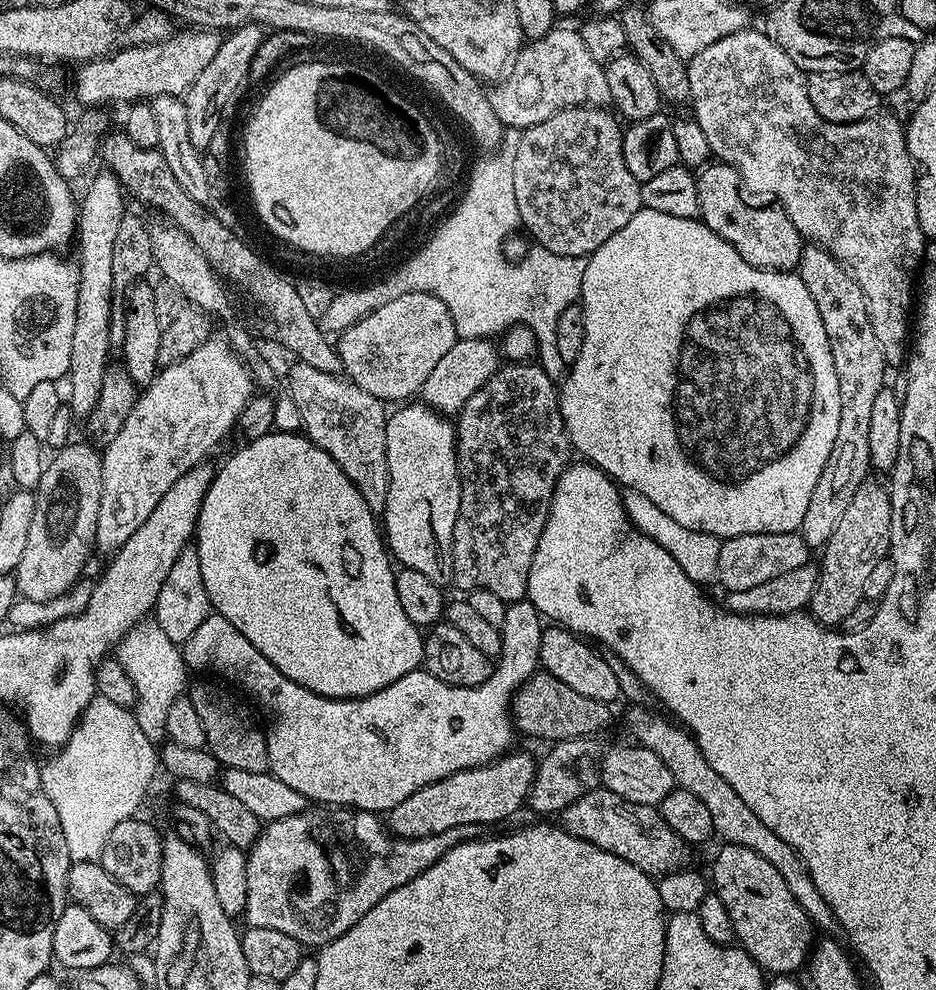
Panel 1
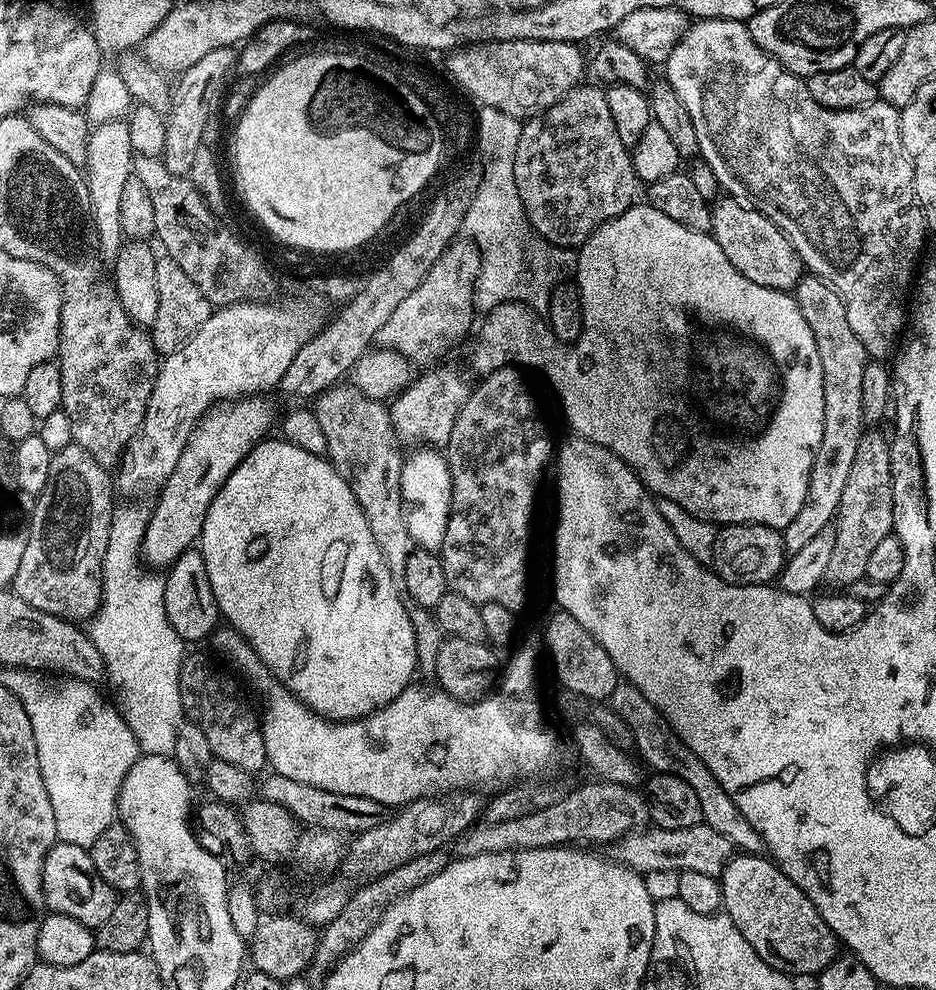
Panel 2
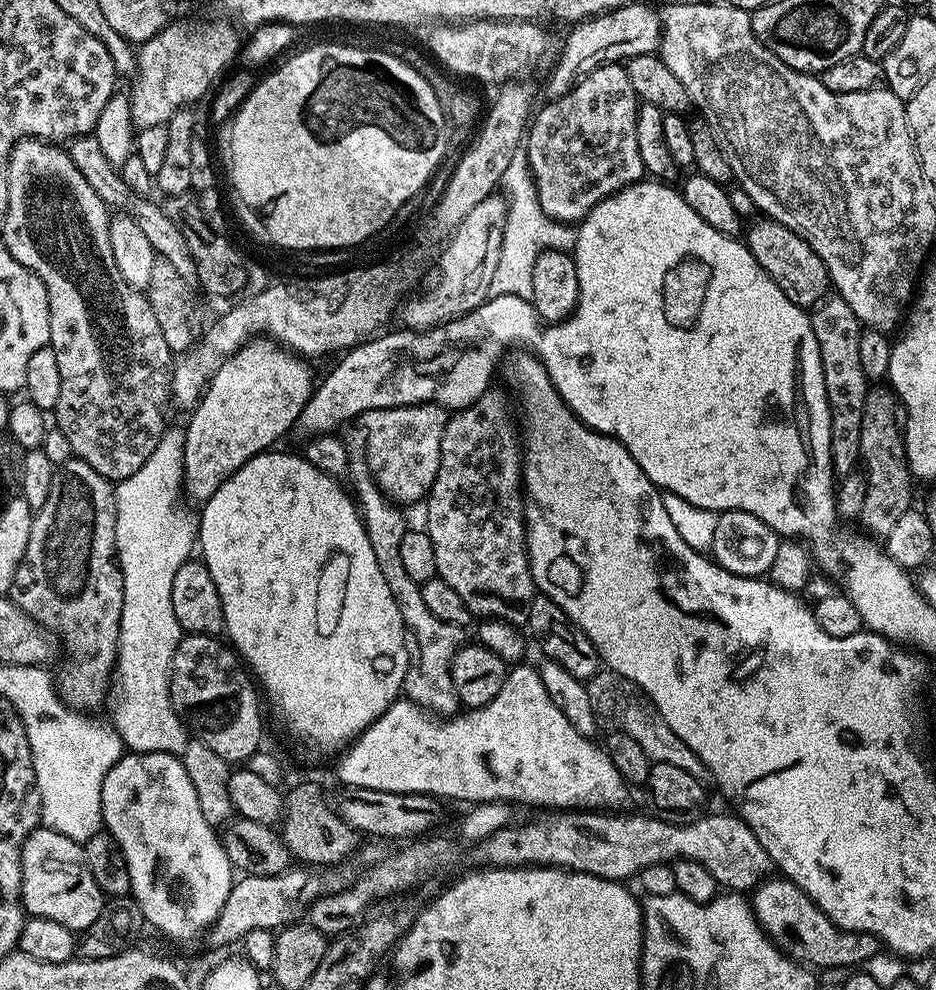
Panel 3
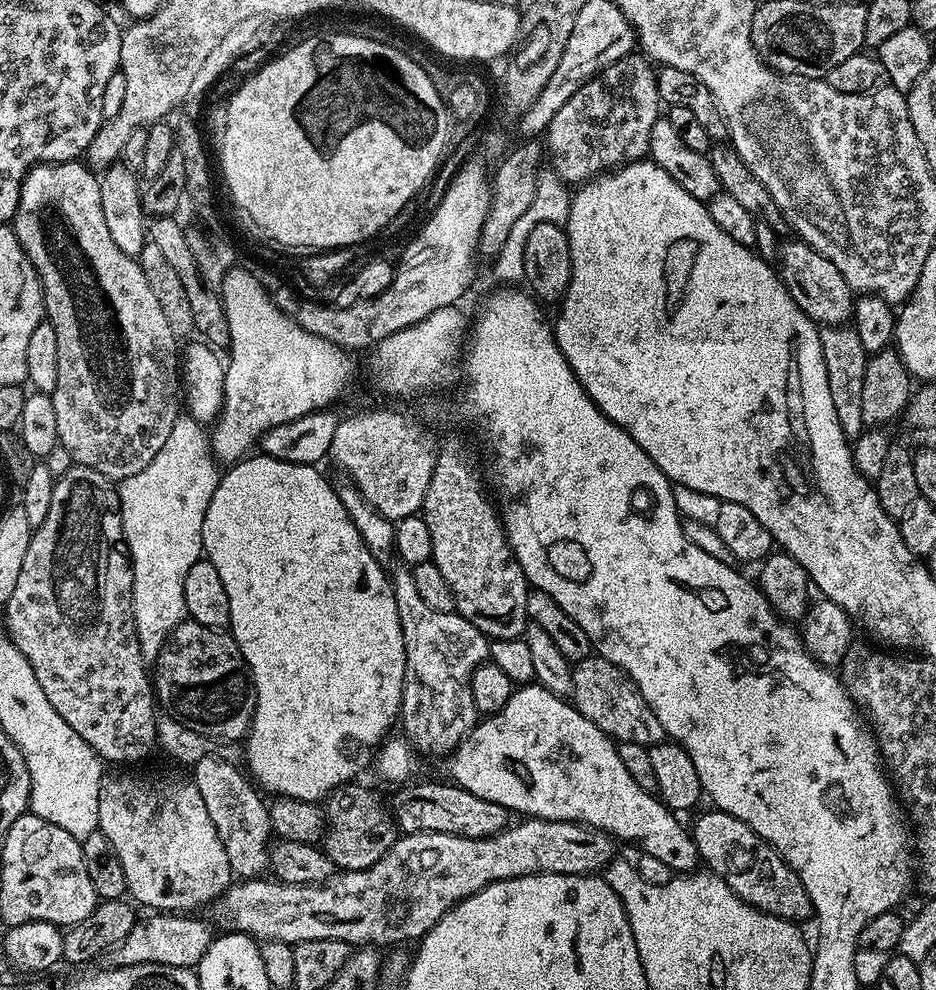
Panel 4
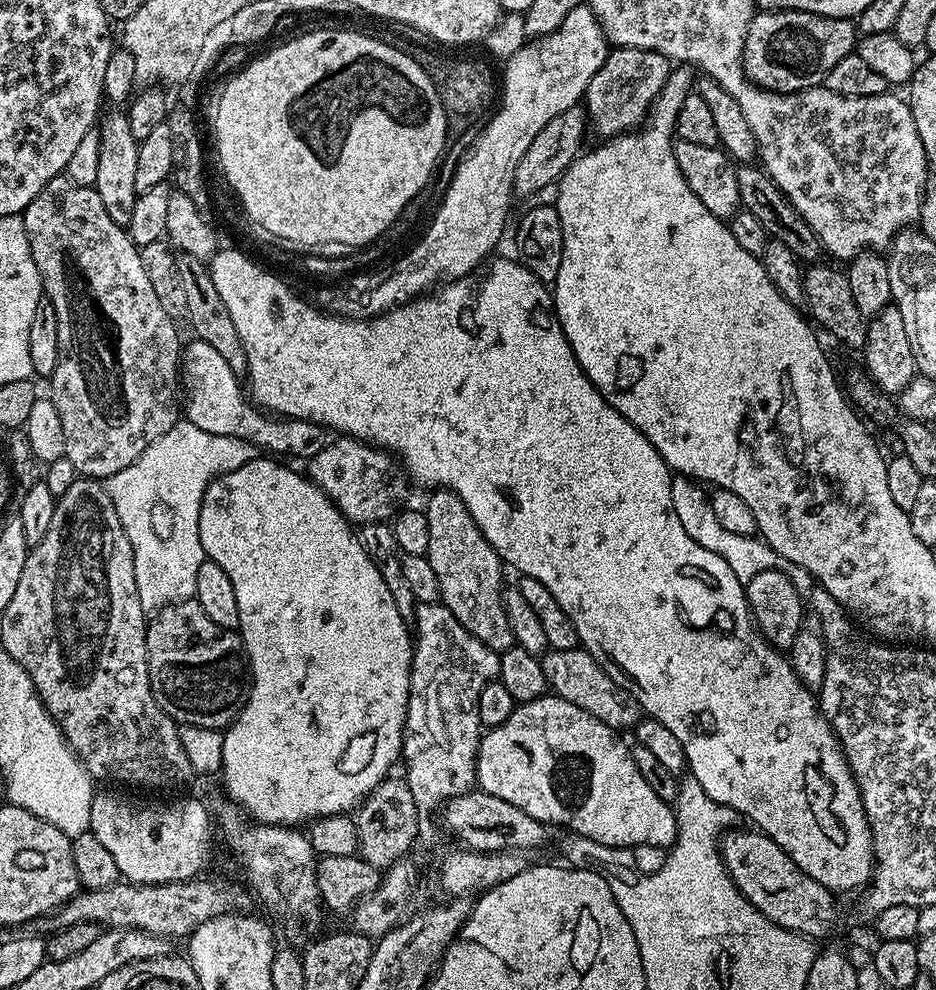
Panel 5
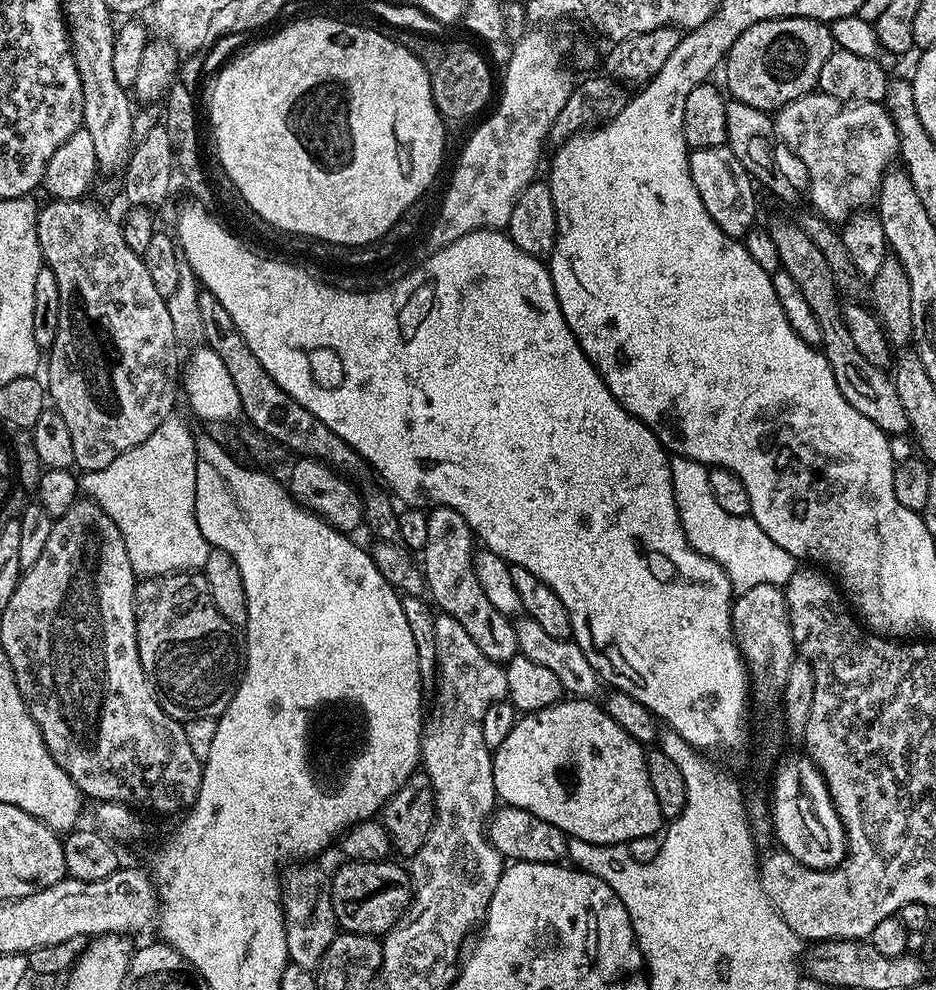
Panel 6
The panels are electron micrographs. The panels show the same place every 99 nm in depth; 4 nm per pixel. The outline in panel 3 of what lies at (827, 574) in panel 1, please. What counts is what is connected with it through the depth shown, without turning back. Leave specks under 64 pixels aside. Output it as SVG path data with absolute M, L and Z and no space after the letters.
M872 386L868 389L868 401L862 410L862 430L860 431L860 458L862 471L866 482L866 498L862 501L862 510L858 517L859 523L864 523L864 528L876 538L886 538L891 528L898 523L898 518L906 514L913 507L912 487L914 481L908 469L908 459L904 449L904 437L902 435L902 420L898 415L898 400L887 387Z

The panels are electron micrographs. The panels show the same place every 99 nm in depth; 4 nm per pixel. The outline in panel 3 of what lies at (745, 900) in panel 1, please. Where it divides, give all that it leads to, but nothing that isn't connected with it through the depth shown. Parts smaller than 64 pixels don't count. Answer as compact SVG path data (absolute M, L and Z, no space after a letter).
M769 878L763 880L761 884L757 884L755 888L751 889L750 903L752 913L756 915L756 921L764 927L766 935L785 956L790 957L797 964L811 966L813 969L848 968L844 970L852 970L857 966L867 965L870 958L874 958L881 952L882 945L877 936L872 935L871 932L845 932L844 929L837 928L833 920L793 880L779 879Z

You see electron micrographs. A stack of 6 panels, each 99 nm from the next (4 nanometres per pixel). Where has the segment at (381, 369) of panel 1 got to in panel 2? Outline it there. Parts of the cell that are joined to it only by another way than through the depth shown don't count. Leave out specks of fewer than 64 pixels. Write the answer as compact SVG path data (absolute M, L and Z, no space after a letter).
M459 242L453 243L434 262L418 288L411 291L390 314L389 321L379 330L379 339L412 362L440 355L468 331L473 331L474 285L479 272L479 251L475 247L463 248Z

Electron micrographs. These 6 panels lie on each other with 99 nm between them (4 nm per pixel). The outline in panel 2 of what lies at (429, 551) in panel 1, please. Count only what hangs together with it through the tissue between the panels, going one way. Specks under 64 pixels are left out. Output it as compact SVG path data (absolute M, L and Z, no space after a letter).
M416 450L412 457L400 466L400 493L404 499L408 517L408 532L421 548L439 549L444 536L448 509L452 507L452 479L448 461L436 450Z

